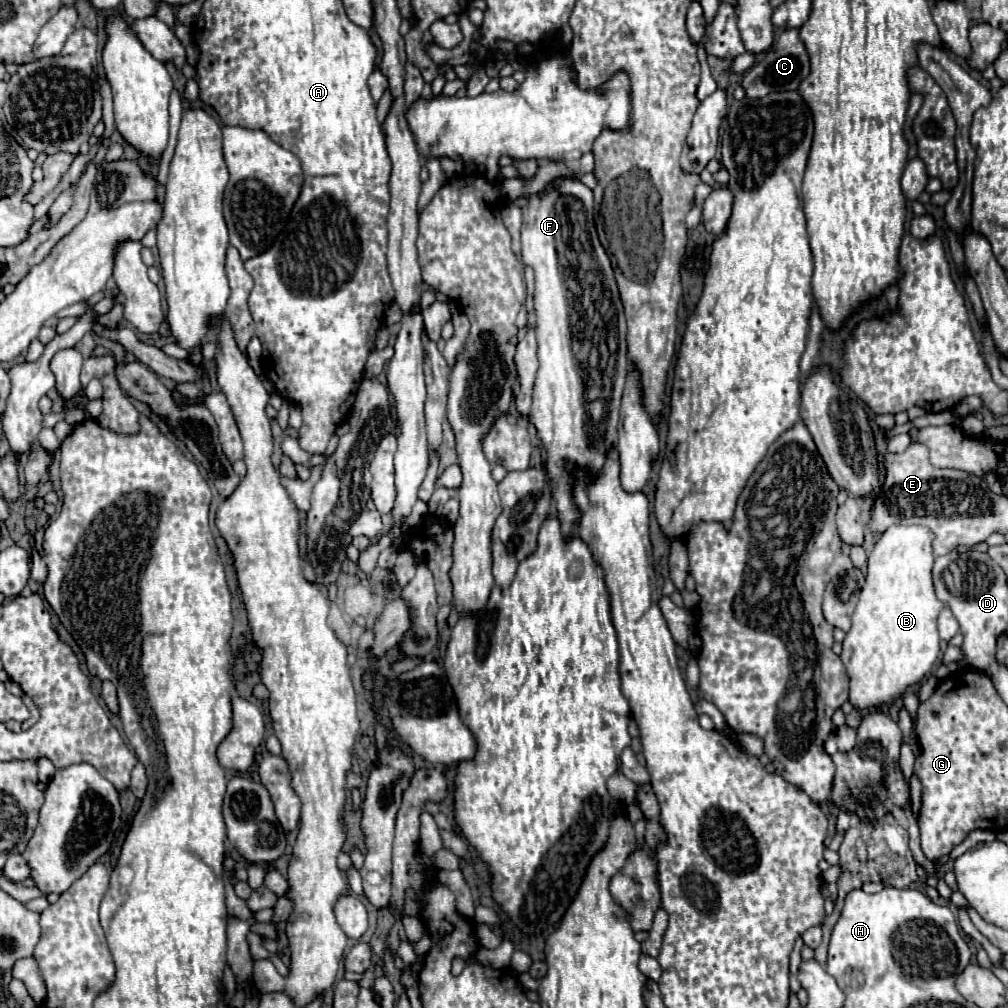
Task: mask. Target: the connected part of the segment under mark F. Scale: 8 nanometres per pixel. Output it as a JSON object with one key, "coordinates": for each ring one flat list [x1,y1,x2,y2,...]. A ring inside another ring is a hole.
{"coordinates":[[560,179,556,189,530,197,524,209,522,223,522,261,536,273,536,335,538,335,538,359,540,367,536,373,532,411,538,437,548,451,546,473,554,481,554,501,556,515,562,523,564,535,576,531,578,509,572,503,572,479,564,469,564,459,574,465,590,469,594,477,602,467,608,449,618,441,616,425,620,413,620,397,624,389,626,369,628,369,628,347,626,347,626,319,624,307,614,281,614,271,610,257,606,261,604,247,598,241,594,225,594,199,592,189,584,187,578,179]]}

